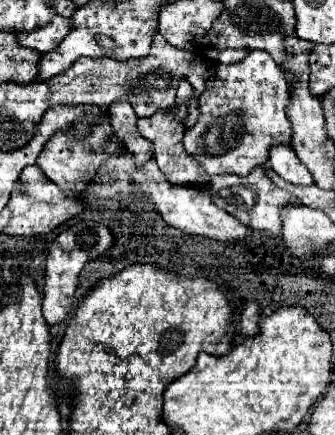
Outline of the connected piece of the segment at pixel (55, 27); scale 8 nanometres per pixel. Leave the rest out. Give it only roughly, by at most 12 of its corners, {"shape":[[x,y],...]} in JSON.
{"shape":[[54,16],[32,32],[16,32],[18,44],[50,52],[70,30],[70,20]]}

